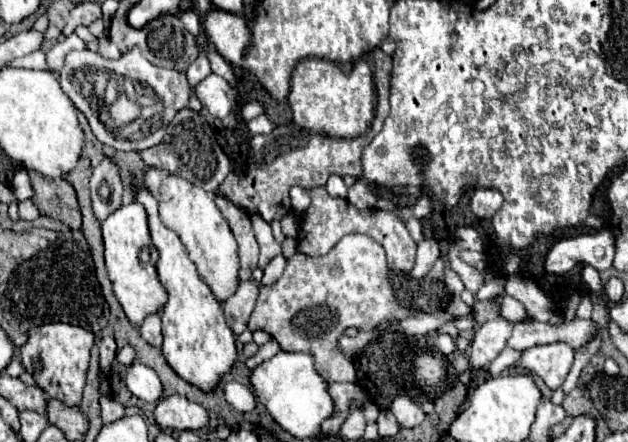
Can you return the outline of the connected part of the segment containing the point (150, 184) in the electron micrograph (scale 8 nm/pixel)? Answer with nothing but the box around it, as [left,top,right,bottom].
[142,166,238,302]

